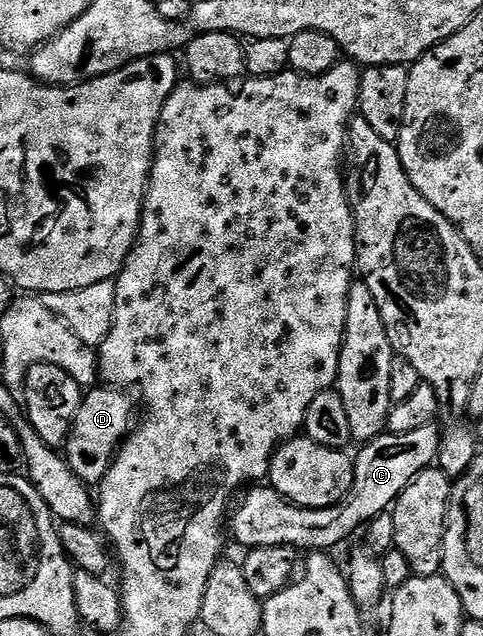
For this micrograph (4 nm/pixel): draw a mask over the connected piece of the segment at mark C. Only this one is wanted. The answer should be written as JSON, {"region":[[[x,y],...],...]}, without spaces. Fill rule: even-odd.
{"region":[[[414,429],[412,433],[399,433],[398,435],[382,433],[376,439],[369,440],[360,448],[361,452],[355,455],[351,489],[334,507],[297,507],[288,499],[283,499],[280,493],[271,486],[250,486],[240,496],[241,504],[238,507],[236,504],[231,511],[232,542],[234,539],[239,546],[245,547],[244,549],[283,545],[301,553],[332,552],[332,547],[347,542],[352,537],[353,531],[360,532],[372,519],[386,514],[396,503],[399,493],[403,493],[403,489],[407,489],[407,485],[411,485],[411,481],[415,481],[415,477],[419,477],[419,473],[423,473],[436,464],[442,440],[440,438],[425,439],[425,437],[427,437],[426,429]]]}

